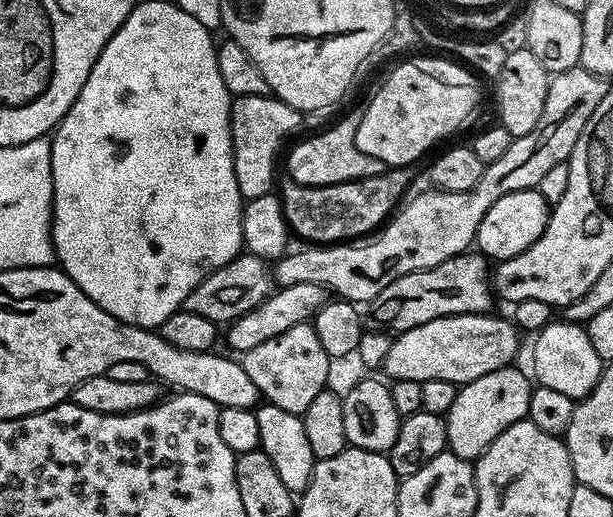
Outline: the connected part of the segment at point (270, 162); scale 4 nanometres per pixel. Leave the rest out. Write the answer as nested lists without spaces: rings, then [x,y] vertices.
[[[270,94],[234,98],[230,103],[230,135],[234,153],[236,184],[243,199],[259,198],[271,193],[274,186],[274,165],[279,165],[278,149],[282,141],[302,122],[303,115],[287,102]]]

